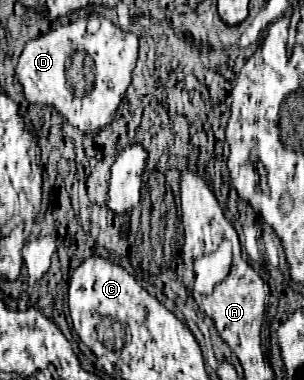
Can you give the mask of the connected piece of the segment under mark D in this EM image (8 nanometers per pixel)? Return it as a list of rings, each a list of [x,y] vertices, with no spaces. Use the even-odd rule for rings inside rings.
[[[98,16],[98,30],[88,34],[86,18],[82,18],[82,20],[70,22],[70,24],[66,24],[66,26],[58,26],[58,28],[54,28],[54,30],[42,34],[42,36],[30,40],[30,42],[24,46],[22,54],[20,54],[20,60],[18,60],[18,66],[16,66],[16,76],[18,76],[18,80],[20,80],[22,88],[24,88],[24,96],[26,96],[26,100],[28,100],[30,104],[50,104],[50,106],[54,106],[62,116],[66,116],[72,126],[76,126],[76,128],[80,128],[82,132],[88,132],[88,134],[90,134],[90,132],[96,132],[96,130],[100,130],[102,126],[106,126],[106,124],[112,122],[112,114],[114,114],[114,110],[118,108],[118,104],[120,104],[120,100],[122,100],[126,88],[130,86],[130,80],[132,80],[130,74],[132,74],[132,70],[134,70],[136,58],[138,58],[138,38],[136,38],[132,32],[124,32],[124,30],[122,30],[120,26],[116,26],[112,20],[108,20],[108,18],[104,18],[104,16]],[[74,50],[84,50],[86,58],[84,58],[82,62],[76,60],[76,64],[72,64],[70,56],[72,56]],[[84,72],[88,72],[90,76],[96,74],[96,76],[94,76],[94,82],[92,82],[92,80],[80,80],[82,76],[86,76]]]

